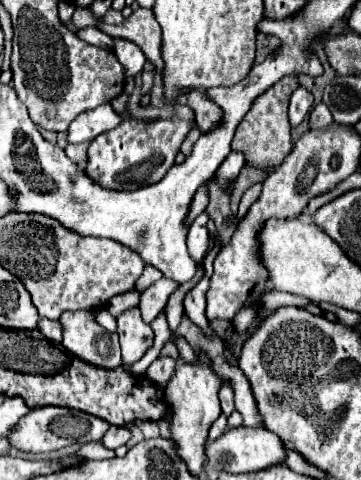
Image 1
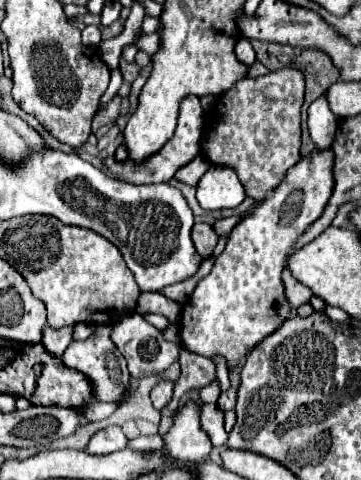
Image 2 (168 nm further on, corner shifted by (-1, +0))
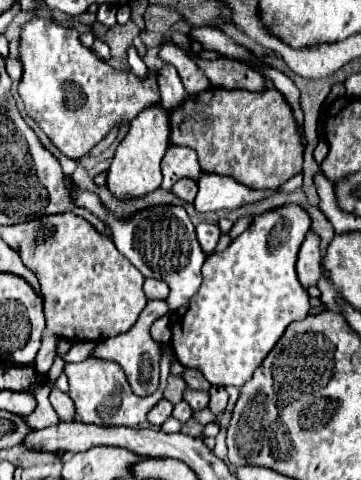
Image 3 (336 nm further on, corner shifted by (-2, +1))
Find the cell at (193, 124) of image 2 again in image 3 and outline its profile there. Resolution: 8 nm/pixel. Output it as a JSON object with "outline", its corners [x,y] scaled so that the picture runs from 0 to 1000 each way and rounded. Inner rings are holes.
{"outline":[[[476,302],[465,306],[454,331],[449,331],[449,390],[471,394],[499,369],[537,369],[548,377],[554,344],[543,331],[537,310]]]}

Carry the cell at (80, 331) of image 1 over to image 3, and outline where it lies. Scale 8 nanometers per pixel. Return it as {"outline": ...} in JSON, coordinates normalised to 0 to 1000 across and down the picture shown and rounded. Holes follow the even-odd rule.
{"outline":[[[244,744],[227,756],[183,756],[177,777],[194,798],[194,827],[211,840],[216,873],[238,881],[271,881],[271,885],[349,885],[377,890],[382,881],[404,877],[404,860],[449,831],[443,806],[432,819],[410,827],[382,827],[371,819],[355,819],[349,810],[321,810],[321,756]]]}

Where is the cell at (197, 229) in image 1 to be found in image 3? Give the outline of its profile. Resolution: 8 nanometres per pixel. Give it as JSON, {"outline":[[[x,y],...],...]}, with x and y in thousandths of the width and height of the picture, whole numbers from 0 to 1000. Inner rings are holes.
{"outline":[[[554,465],[543,473],[543,490],[548,490],[548,506],[554,506],[560,523],[565,527],[582,527],[582,523],[593,523],[593,515],[604,506],[609,473],[604,469],[587,469],[587,465]]]}

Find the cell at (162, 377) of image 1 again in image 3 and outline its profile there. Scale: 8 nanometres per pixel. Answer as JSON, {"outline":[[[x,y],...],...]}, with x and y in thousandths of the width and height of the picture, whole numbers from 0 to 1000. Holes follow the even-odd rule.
{"outline":[[[449,831],[449,835],[438,835],[421,852],[416,852],[416,860],[410,860],[410,877],[421,881],[421,885],[449,885],[471,865],[476,865],[476,852],[482,852],[482,844],[471,840],[471,835],[460,835],[460,831]]]}

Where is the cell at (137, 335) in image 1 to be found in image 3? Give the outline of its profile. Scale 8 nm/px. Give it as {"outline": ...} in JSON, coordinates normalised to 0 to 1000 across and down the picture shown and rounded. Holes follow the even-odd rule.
{"outline":[[[410,627],[410,635],[399,640],[399,648],[388,652],[382,669],[366,677],[366,685],[355,685],[349,694],[332,694],[321,702],[305,702],[305,706],[288,706],[271,715],[271,723],[260,727],[260,744],[277,744],[277,748],[305,748],[305,752],[321,752],[327,760],[338,760],[338,769],[349,773],[349,785],[371,810],[377,823],[399,827],[399,823],[416,823],[438,810],[443,802],[443,748],[449,740],[465,731],[471,740],[471,752],[488,752],[482,744],[482,731],[471,727],[471,719],[449,719],[438,710],[421,706],[416,698],[416,681],[421,673],[460,656],[465,652],[465,640],[460,640],[460,627]]]}

